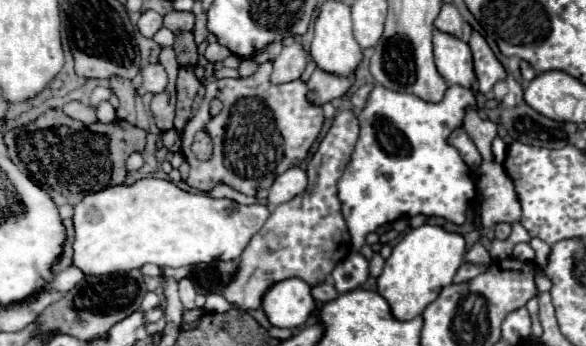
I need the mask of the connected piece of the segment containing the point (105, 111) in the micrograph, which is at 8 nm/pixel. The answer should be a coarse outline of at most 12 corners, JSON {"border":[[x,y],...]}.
{"border":[[110,102],[96,108],[100,122],[114,122],[116,110]]}

